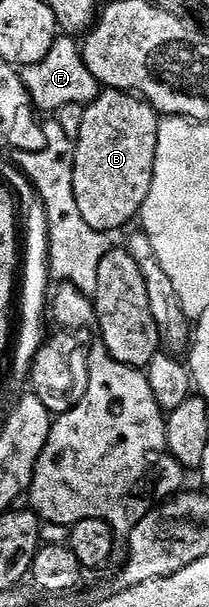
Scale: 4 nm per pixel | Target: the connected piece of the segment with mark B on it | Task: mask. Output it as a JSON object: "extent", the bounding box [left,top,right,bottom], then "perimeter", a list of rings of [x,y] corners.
{"extent":[72,89,159,232],"perimeter":[[[102,89],[92,102],[83,109],[83,120],[79,124],[79,132],[75,135],[73,143],[74,171],[72,173],[73,192],[75,201],[79,206],[79,213],[93,229],[104,232],[117,230],[120,226],[125,226],[129,221],[136,219],[141,213],[141,205],[147,196],[147,188],[151,188],[151,176],[153,175],[153,165],[155,164],[155,144],[157,143],[157,123],[159,115],[144,98],[127,90]]]}

